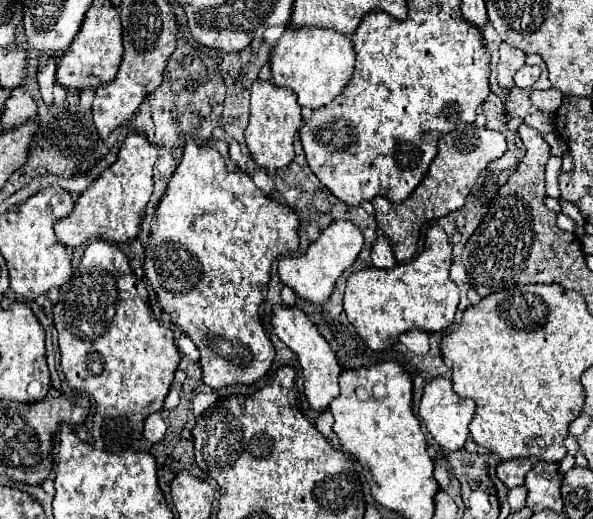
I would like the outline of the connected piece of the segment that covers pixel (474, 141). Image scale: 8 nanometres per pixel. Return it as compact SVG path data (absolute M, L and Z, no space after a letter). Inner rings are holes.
M457 125L447 135L439 137L439 153L433 159L425 179L417 185L417 189L403 201L403 203L391 203L385 197L375 197L375 217L381 227L381 231L389 237L393 253L397 263L409 261L417 253L417 239L421 225L425 225L431 219L439 219L451 211L461 209L465 203L465 197L469 195L471 187L475 185L479 173L495 159L503 157L507 151L507 141L503 133L491 131L491 129L479 129L475 125Z

